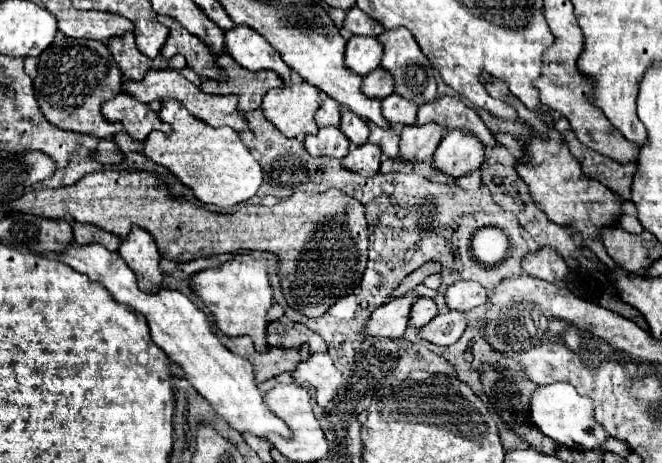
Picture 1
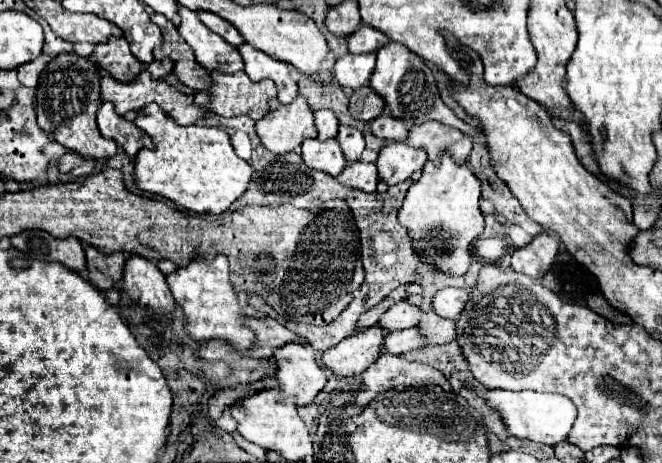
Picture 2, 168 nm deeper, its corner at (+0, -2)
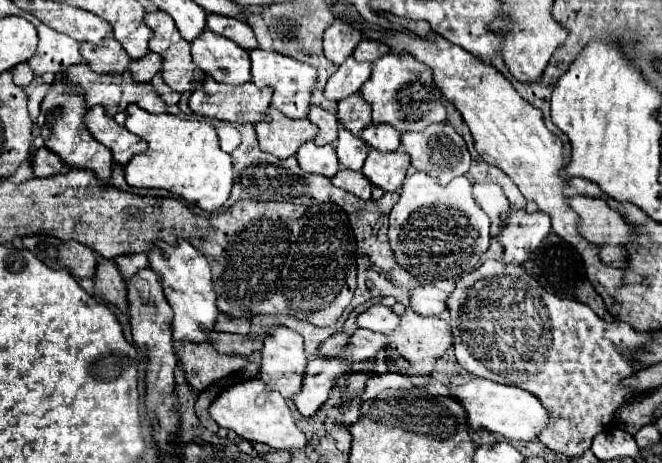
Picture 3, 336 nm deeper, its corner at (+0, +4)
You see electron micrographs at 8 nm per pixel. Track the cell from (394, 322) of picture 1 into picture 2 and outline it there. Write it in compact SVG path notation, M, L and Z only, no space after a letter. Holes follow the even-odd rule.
M376 324L370 328L358 330L356 334L344 338L340 344L326 350L322 354L322 362L338 376L360 374L380 356L386 334L388 332Z

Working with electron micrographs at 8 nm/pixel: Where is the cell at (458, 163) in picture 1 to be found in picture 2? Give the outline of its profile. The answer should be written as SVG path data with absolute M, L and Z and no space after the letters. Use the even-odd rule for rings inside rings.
M448 152L442 154L440 164L426 162L422 168L422 178L408 188L404 204L398 212L398 220L410 230L410 238L422 260L436 264L442 272L460 276L470 266L470 246L484 230L484 216L478 208L480 200L480 180L472 172L470 164L458 164Z

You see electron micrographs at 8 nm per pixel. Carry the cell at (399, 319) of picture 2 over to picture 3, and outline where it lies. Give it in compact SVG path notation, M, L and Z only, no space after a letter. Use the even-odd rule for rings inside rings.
M372 304L368 310L364 310L362 314L358 314L358 328L366 328L372 332L380 332L380 334L390 334L396 326L398 326L400 316L394 314L390 308L382 306L382 304Z

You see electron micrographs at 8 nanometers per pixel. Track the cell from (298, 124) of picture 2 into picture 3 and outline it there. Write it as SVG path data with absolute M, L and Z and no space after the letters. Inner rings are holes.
M274 108L268 110L268 116L270 116L270 122L256 124L256 138L264 152L270 152L280 160L294 156L304 142L314 140L314 136L318 134L318 128L308 118L286 120Z

